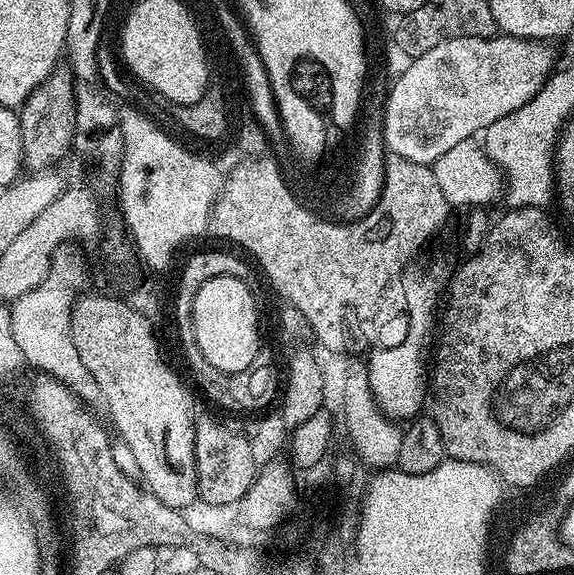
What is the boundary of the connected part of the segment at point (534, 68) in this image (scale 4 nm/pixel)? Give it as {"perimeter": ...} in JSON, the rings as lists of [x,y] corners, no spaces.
{"perimeter":[[[495,33],[487,39],[484,37],[456,37],[436,45],[436,49],[428,49],[428,53],[415,55],[410,63],[389,84],[389,91],[384,96],[385,111],[381,127],[381,142],[391,155],[399,155],[408,161],[416,161],[432,165],[452,145],[460,145],[460,141],[474,139],[475,136],[492,125],[492,121],[500,121],[500,117],[508,117],[520,105],[528,105],[532,97],[550,78],[555,70],[554,51],[549,42],[540,39],[521,39]]]}

